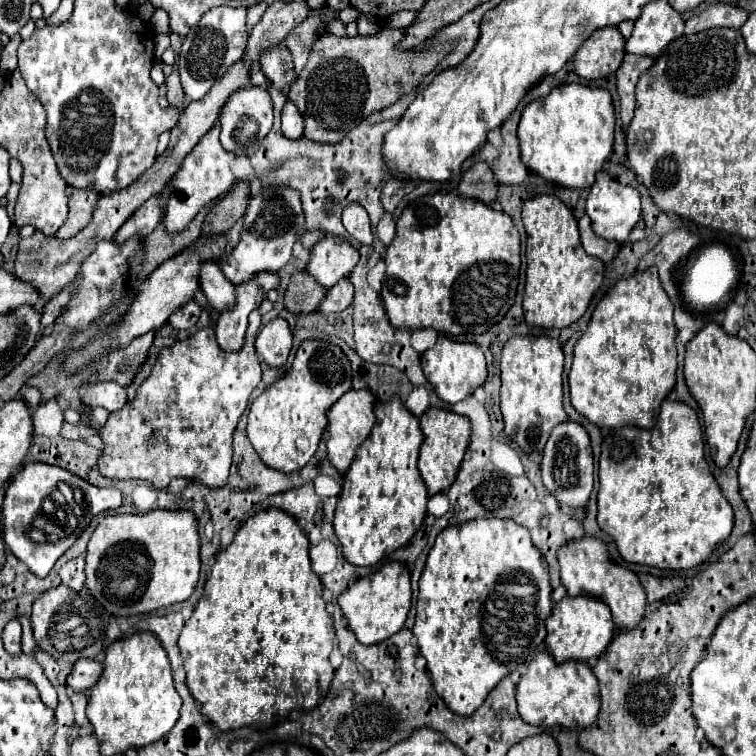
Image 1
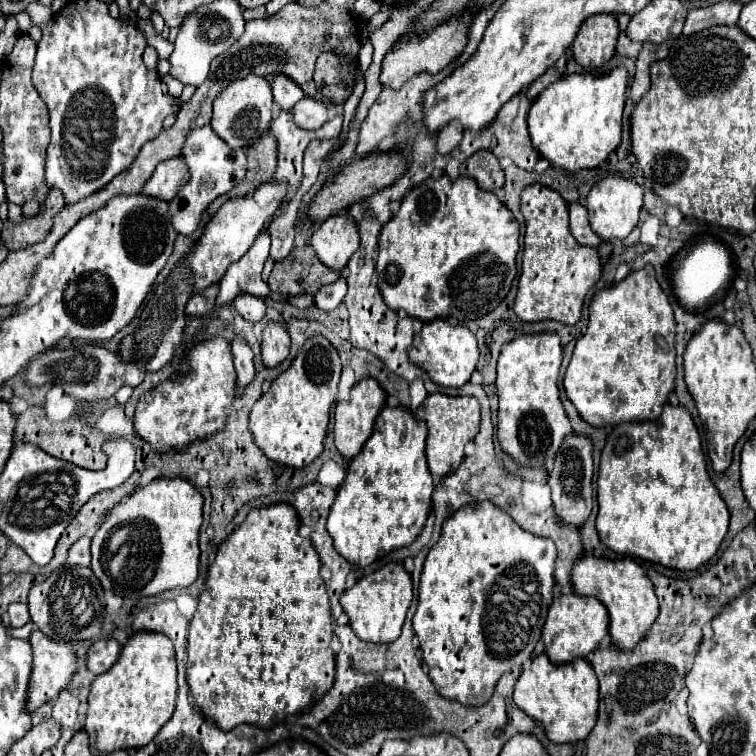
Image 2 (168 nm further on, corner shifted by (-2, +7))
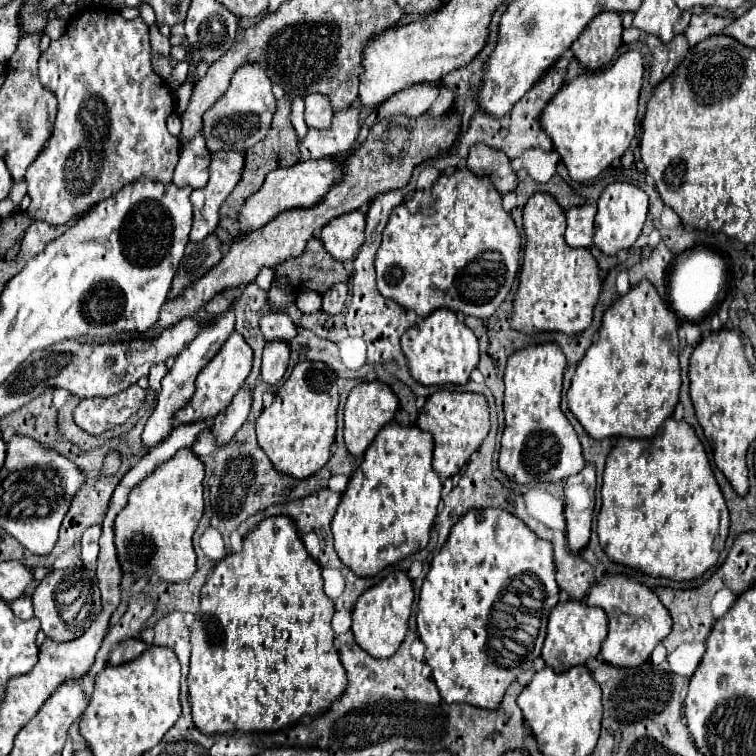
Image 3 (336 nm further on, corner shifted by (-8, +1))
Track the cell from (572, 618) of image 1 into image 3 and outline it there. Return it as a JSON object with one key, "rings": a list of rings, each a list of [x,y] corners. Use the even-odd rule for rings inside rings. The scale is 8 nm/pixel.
{"rings":[[[568,599],[566,603],[558,603],[550,617],[546,629],[546,641],[542,647],[542,659],[554,671],[568,671],[574,665],[584,665],[590,657],[600,653],[600,645],[608,633],[608,619],[600,607],[590,607],[582,601]]]}

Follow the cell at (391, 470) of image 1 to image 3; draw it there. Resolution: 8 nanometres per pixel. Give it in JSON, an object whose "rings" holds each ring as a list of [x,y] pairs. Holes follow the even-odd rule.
{"rings":[[[396,421],[386,425],[368,451],[364,453],[362,463],[348,481],[348,489],[342,495],[338,511],[332,519],[334,549],[344,565],[352,569],[358,577],[374,577],[384,567],[406,559],[408,555],[424,549],[428,545],[430,529],[434,525],[436,507],[440,503],[442,479],[432,469],[432,449],[434,441],[430,433],[420,431],[418,427],[402,427]]]}

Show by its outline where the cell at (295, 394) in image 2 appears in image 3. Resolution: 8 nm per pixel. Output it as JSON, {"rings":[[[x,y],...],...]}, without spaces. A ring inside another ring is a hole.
{"rings":[[[300,361],[292,369],[288,381],[276,391],[274,403],[258,417],[258,445],[264,449],[276,471],[294,479],[304,479],[328,463],[336,435],[336,379],[336,373],[328,365],[320,361]]]}

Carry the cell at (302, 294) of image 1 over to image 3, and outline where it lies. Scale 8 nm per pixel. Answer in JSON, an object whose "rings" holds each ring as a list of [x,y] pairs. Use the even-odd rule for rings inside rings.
{"rings":[[[318,237],[308,241],[302,255],[280,263],[276,267],[276,277],[288,277],[294,289],[312,289],[320,295],[332,285],[348,281],[344,265],[328,255]]]}

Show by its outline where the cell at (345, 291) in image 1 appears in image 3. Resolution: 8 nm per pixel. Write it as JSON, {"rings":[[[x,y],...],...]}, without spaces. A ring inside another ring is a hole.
{"rings":[[[346,283],[334,285],[332,289],[328,289],[328,293],[322,295],[322,311],[326,311],[328,315],[342,313],[344,311],[344,303],[346,303],[346,295],[348,295]]]}

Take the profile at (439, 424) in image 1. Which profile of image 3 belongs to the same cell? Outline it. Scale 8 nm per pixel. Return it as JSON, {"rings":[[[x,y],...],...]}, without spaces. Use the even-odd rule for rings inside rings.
{"rings":[[[436,391],[428,397],[418,413],[416,427],[430,431],[434,437],[434,471],[448,479],[464,469],[470,455],[478,451],[490,431],[490,413],[486,397],[480,393],[458,393],[458,391]]]}

